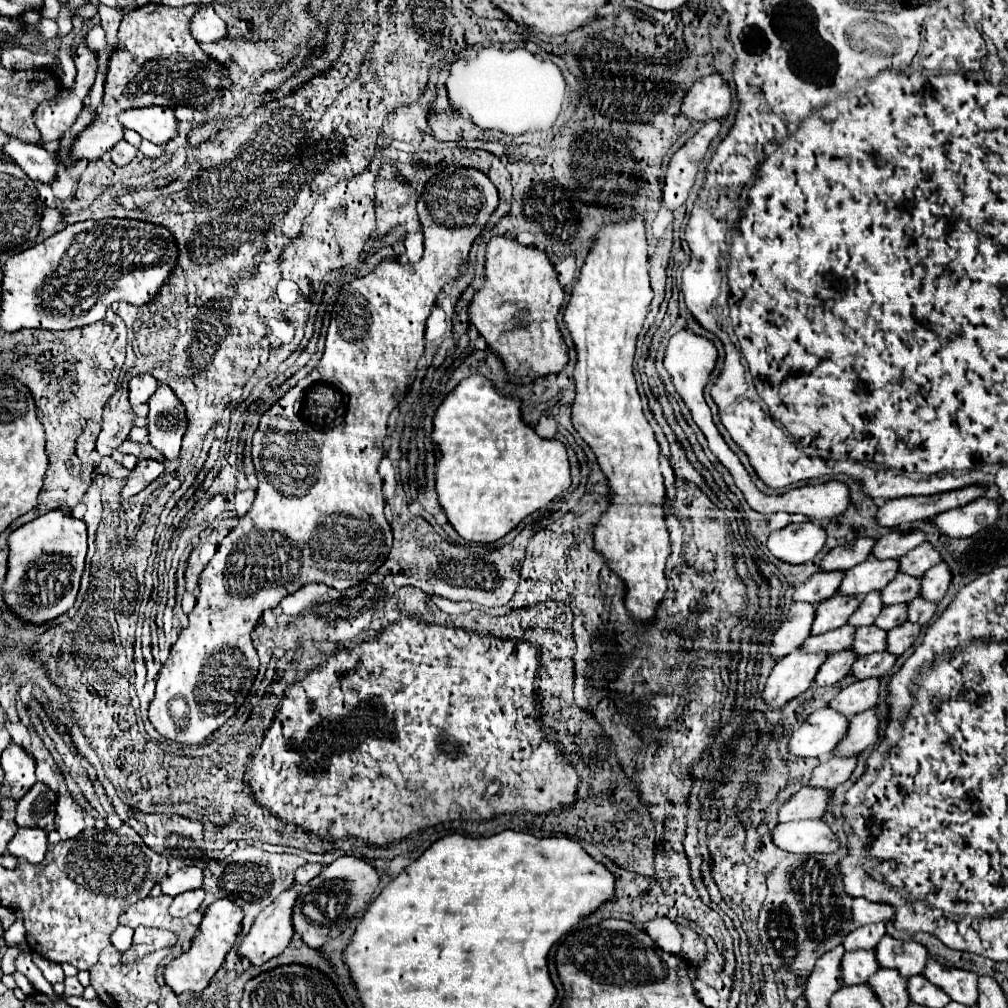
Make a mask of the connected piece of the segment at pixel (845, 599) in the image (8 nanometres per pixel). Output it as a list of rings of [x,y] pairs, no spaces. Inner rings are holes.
[[[838,592],[832,598],[818,602],[812,634],[824,634],[836,630],[838,626],[844,626],[848,618],[858,610],[858,606],[860,606],[858,596],[846,596]]]

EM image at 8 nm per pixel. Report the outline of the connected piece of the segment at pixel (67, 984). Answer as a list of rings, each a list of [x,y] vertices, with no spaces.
[[[76,976],[66,977],[64,980],[64,995],[82,996],[84,987],[80,984]]]

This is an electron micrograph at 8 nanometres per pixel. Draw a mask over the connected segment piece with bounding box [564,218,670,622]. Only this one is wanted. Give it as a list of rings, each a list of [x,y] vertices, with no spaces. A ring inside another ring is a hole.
[[[642,218],[602,226],[564,312],[564,322],[578,352],[572,424],[594,450],[616,494],[612,506],[594,530],[594,542],[596,550],[608,558],[610,568],[626,582],[626,608],[640,622],[654,618],[656,606],[664,598],[664,566],[670,554],[670,540],[662,514],[666,492],[658,464],[658,442],[642,412],[642,400],[632,370],[636,340],[652,300],[646,268],[648,244]]]

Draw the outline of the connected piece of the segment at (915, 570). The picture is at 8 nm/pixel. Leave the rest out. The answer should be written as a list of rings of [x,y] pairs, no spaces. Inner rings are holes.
[[[922,542],[920,546],[916,546],[914,550],[910,550],[900,558],[900,570],[908,572],[910,576],[922,576],[940,560],[942,554],[930,542]]]

